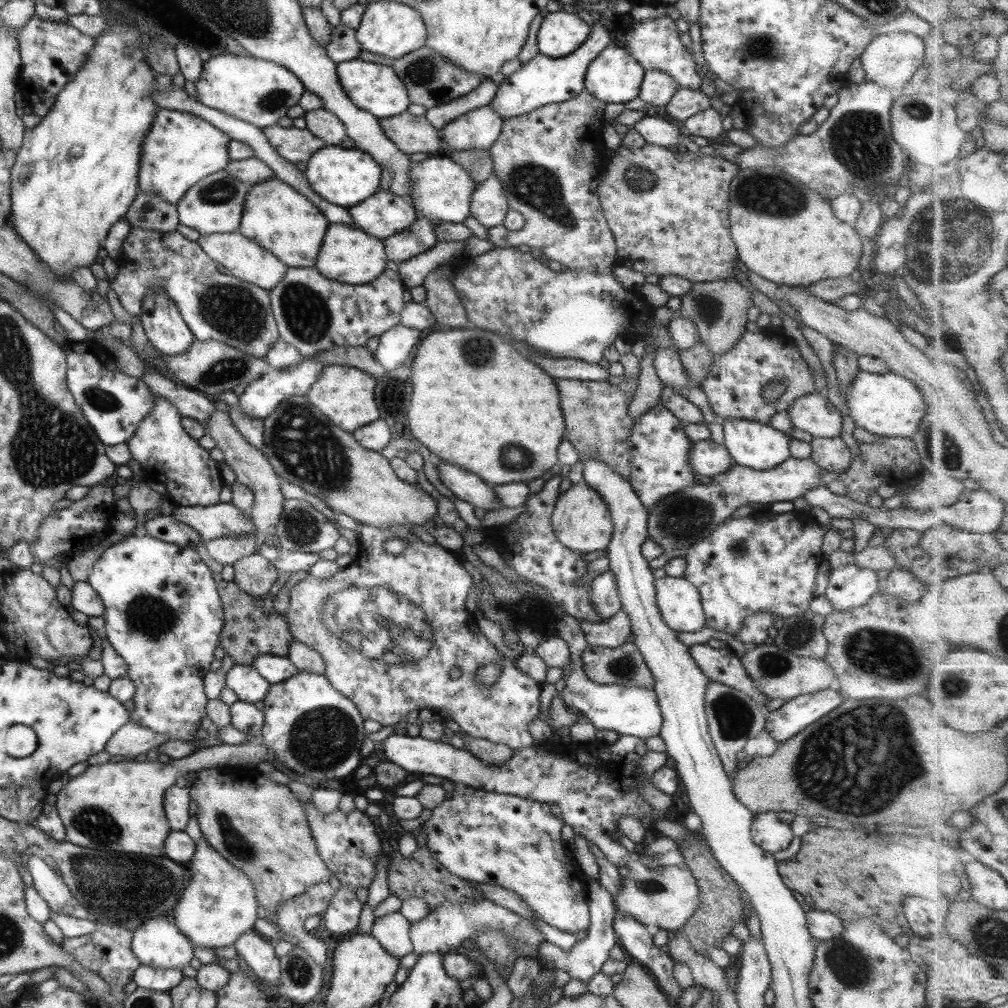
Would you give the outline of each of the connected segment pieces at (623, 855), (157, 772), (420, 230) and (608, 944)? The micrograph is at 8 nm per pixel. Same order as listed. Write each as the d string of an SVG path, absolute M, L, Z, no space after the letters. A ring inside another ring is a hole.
M397 733L389 734L381 741L381 752L382 760L403 768L407 773L431 775L447 779L453 784L482 789L485 792L507 793L531 802L552 805L562 824L571 827L573 832L581 834L587 843L595 844L611 864L621 866L630 855L617 841L611 841L608 837L609 832L618 829L617 820L621 816L629 816L646 826L652 820L653 809L637 793L645 782L650 782L650 779L643 777L641 773L641 756L647 752L647 749L643 745L643 740L633 736L620 736L610 745L601 741L594 741L592 744L571 741L569 744L560 744L556 737L553 741L546 742L546 745L531 744L531 747L515 751L511 759L497 767L487 767L485 763L481 763L481 760L471 757L464 748L453 748L440 740L433 742L419 736L414 738L408 735L397 736Z
M260 740L241 745L203 744L193 754L181 759L170 759L166 764L155 759L149 762L108 761L71 777L56 793L54 805L63 823L64 838L75 846L161 856L164 851L163 841L170 831L162 806L163 792L176 782L179 773L196 774L203 768L219 766L241 769L247 768L247 765L257 766L261 762L275 763L273 754ZM117 834L121 834L121 838Z
M416 218L401 232L381 241L387 261L395 263L409 260L437 242L432 224L423 218Z
M587 878L585 888L586 901L588 906L588 915L590 916L590 923L588 926L588 933L584 939L581 941L576 941L576 943L564 953L556 945L549 943L549 941L543 941L539 948L539 960L541 961L551 961L554 964L555 970L561 968L570 978L577 978L587 984L587 981L598 972L601 968L601 964L607 960L607 955L609 949L615 945L615 933L612 927L612 922L615 917L614 904L612 901L612 896L607 893L607 890L603 890L603 886L597 882L596 879Z

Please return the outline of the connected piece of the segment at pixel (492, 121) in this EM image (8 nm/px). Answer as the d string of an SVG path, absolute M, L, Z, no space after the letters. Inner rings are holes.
M490 106L466 112L443 125L438 137L445 144L445 152L459 152L468 148L488 149L499 134L502 118Z

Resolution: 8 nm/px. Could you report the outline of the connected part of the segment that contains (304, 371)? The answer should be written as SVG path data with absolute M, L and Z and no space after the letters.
M314 355L303 357L302 361L295 368L284 368L284 370L272 370L267 368L257 379L251 381L243 390L243 394L239 396L239 409L245 416L252 416L253 418L261 418L265 420L266 416L271 414L275 406L289 398L289 396L303 396L306 395L311 383L314 383L316 376L320 370L325 366L314 358Z

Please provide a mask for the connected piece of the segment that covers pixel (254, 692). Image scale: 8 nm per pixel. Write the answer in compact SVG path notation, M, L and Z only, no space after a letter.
M234 664L224 674L224 684L229 690L233 690L237 701L249 704L263 700L270 685L251 665L240 664Z

